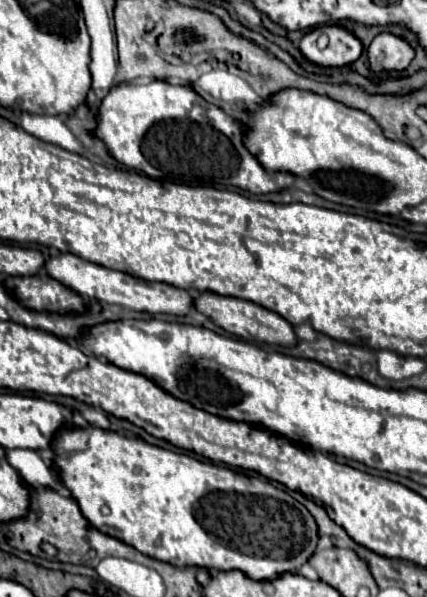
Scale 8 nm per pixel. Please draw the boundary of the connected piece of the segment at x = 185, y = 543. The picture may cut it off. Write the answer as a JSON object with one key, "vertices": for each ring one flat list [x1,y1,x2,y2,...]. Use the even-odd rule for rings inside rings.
{"vertices":[[63,426,53,436,51,450,55,454,55,474,71,492,89,524,145,556,171,562,173,566,241,570,253,580,271,580,283,572,299,570,315,550,317,526,307,508,287,492,259,478,249,478,227,466,199,462,187,454,151,446,143,440,127,438,97,426,93,426,93,434,91,426]]}

